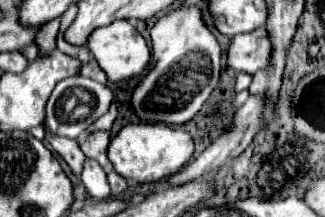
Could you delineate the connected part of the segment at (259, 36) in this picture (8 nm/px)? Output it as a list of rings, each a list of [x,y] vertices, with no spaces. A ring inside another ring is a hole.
[[[265,27],[245,33],[241,37],[233,37],[229,43],[227,65],[235,71],[245,71],[249,75],[267,69],[271,65],[271,39]]]

